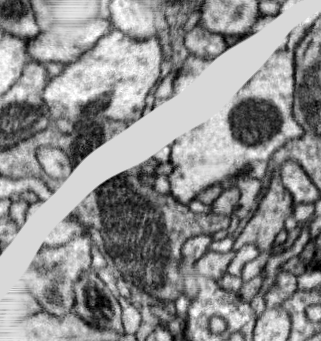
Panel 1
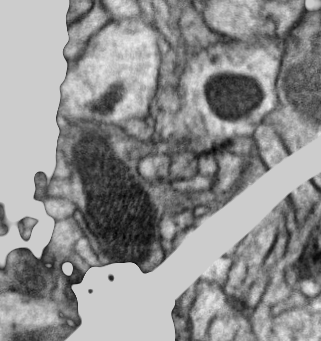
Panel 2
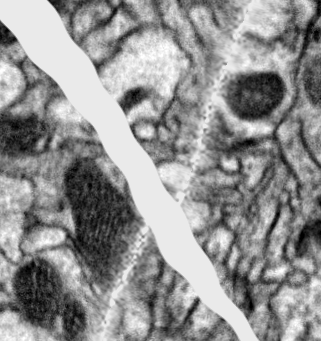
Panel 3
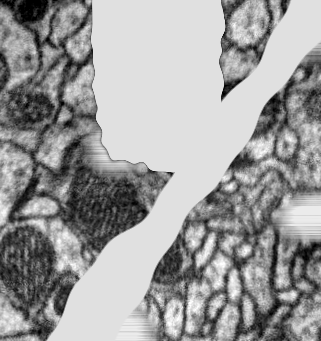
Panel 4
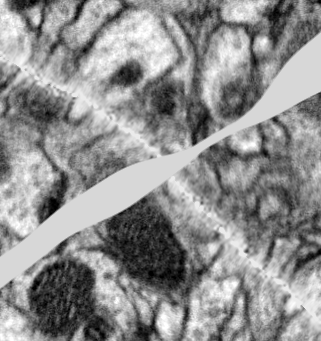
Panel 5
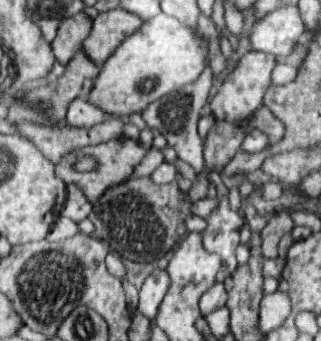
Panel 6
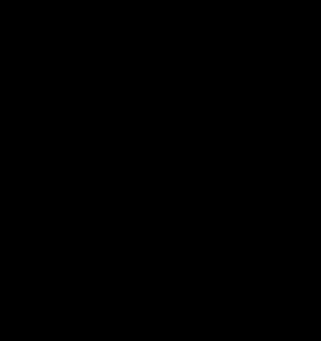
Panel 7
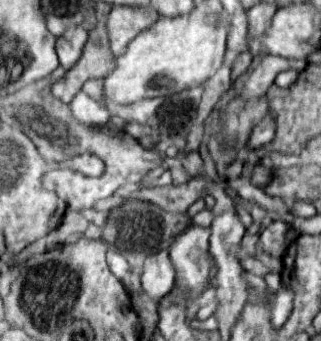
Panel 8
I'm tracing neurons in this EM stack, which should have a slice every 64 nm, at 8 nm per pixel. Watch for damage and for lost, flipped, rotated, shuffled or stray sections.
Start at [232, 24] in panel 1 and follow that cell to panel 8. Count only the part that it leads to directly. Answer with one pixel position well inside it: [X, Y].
[297, 31]

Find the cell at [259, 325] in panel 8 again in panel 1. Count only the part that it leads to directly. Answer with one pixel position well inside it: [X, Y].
[262, 230]

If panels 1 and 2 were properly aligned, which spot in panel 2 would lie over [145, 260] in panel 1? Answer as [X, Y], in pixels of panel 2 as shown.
[127, 239]

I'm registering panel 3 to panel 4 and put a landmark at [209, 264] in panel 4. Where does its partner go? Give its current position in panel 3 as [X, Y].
[212, 241]

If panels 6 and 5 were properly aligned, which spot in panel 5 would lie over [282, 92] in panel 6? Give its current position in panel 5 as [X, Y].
[265, 70]

